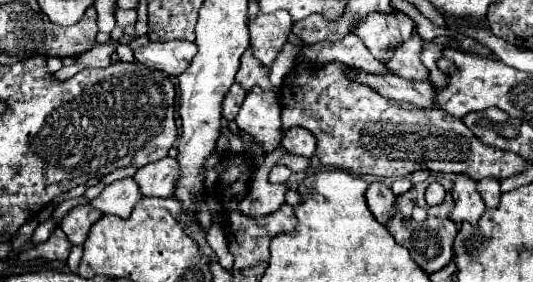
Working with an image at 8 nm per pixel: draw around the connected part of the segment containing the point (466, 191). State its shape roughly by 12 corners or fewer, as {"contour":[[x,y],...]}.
{"contour":[[456,175],[454,209],[448,219],[460,229],[478,223],[484,201],[476,181]]}

